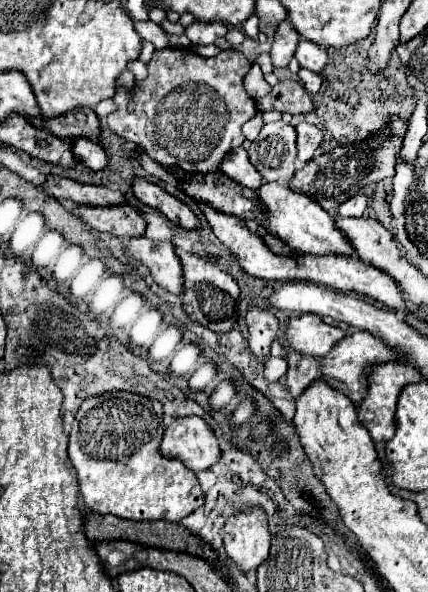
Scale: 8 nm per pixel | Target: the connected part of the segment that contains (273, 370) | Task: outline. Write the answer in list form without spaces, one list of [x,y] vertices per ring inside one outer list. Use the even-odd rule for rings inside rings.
[[[270,357],[266,363],[264,363],[264,377],[268,381],[278,381],[280,377],[286,375],[286,361],[282,357]]]

